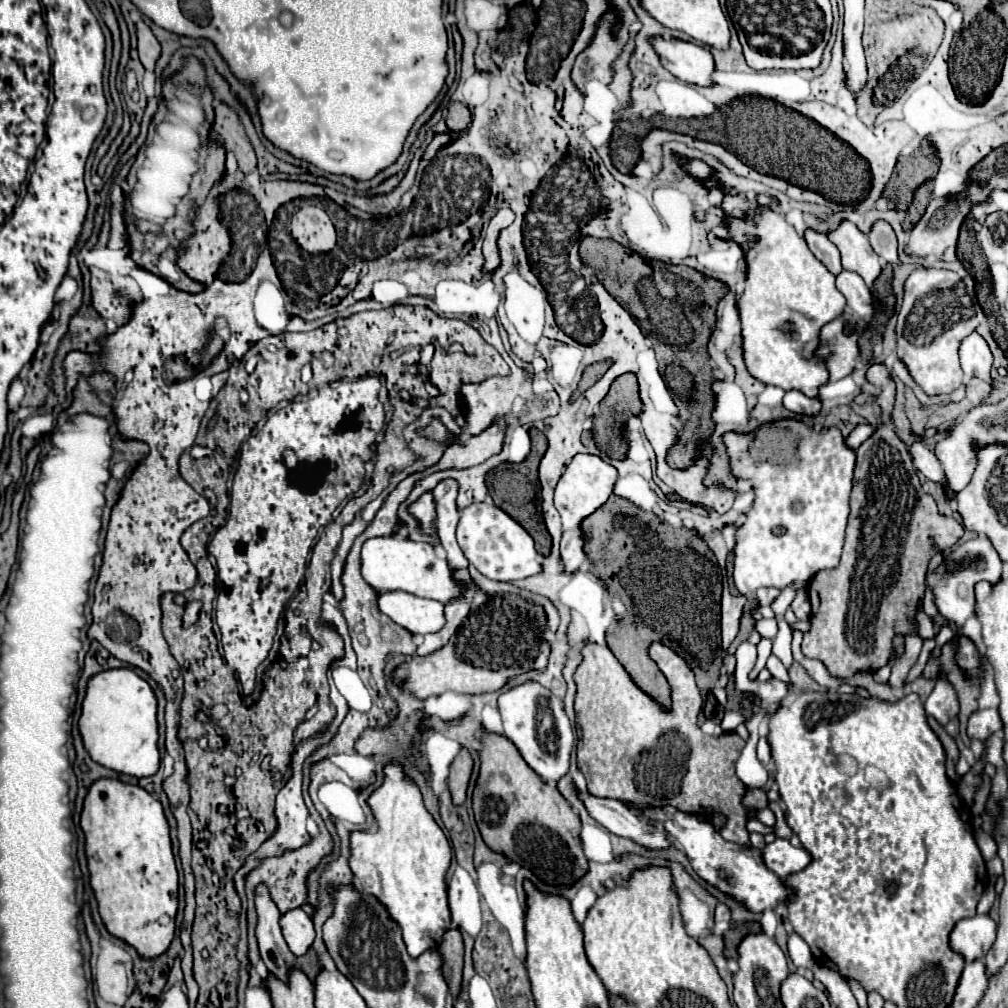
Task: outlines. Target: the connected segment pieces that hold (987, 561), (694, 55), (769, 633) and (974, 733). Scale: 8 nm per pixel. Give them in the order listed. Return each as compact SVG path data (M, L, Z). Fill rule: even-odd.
M976 537L953 550L950 557L944 561L937 571L929 577L929 585L935 593L935 605L945 621L963 627L963 623L975 613L975 591L973 585L977 581L995 583L1001 577L1001 559L987 537Z
M655 35L649 39L655 53L661 59L661 65L681 81L693 85L711 85L713 57L705 47L699 47L681 39L665 39Z
M759 619L755 623L755 631L761 635L761 637L775 637L777 635L777 621L775 619Z
M983 709L983 711L975 711L969 717L969 725L967 725L967 735L971 739L979 739L985 741L987 737L999 733L1003 729L1001 717L997 713L997 709Z

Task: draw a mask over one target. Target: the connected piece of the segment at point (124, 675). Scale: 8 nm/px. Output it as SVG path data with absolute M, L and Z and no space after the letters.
M107 669L89 679L79 733L91 759L107 769L135 777L149 777L159 769L157 699L149 683L131 669Z

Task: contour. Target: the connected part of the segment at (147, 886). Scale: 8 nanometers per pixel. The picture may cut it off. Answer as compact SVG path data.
M97 779L83 801L81 829L85 833L85 853L91 873L91 889L95 893L99 915L107 931L137 949L143 959L163 955L175 935L177 889L179 877L171 851L169 825L163 815L161 803L139 785L129 785L119 779Z

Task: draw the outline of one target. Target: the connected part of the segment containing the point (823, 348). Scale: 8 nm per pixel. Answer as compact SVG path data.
M843 313L837 319L821 327L819 347L815 357L819 357L827 371L829 381L839 381L855 369L857 361L857 339L867 329L867 323L859 315Z

